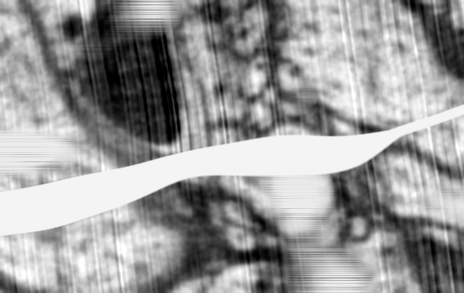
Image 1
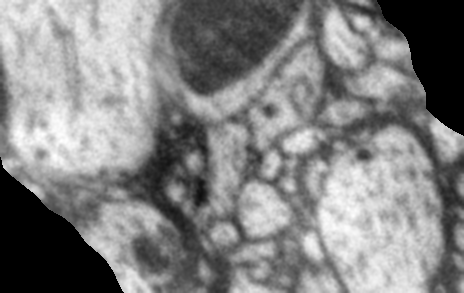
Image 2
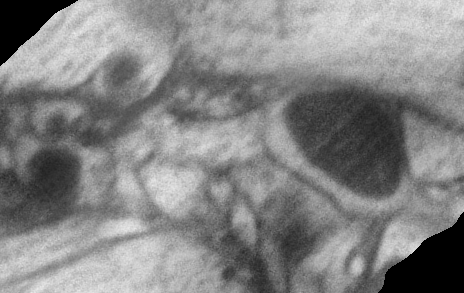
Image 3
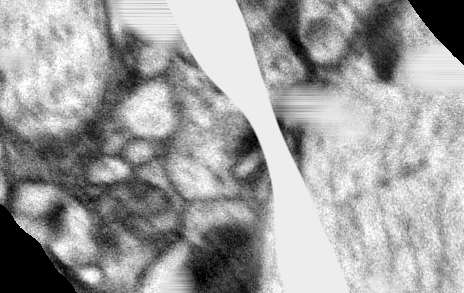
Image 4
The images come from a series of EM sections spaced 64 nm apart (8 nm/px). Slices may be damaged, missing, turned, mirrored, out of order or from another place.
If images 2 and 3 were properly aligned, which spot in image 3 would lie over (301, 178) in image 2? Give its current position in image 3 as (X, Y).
(207, 217)

